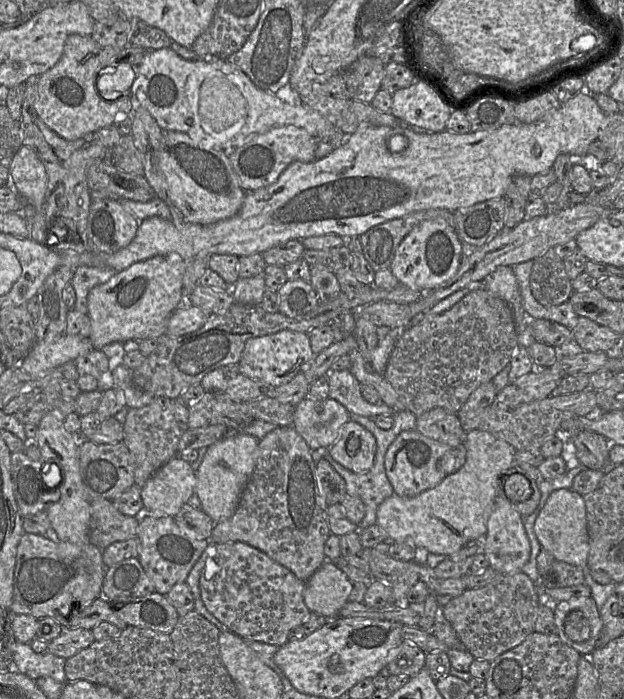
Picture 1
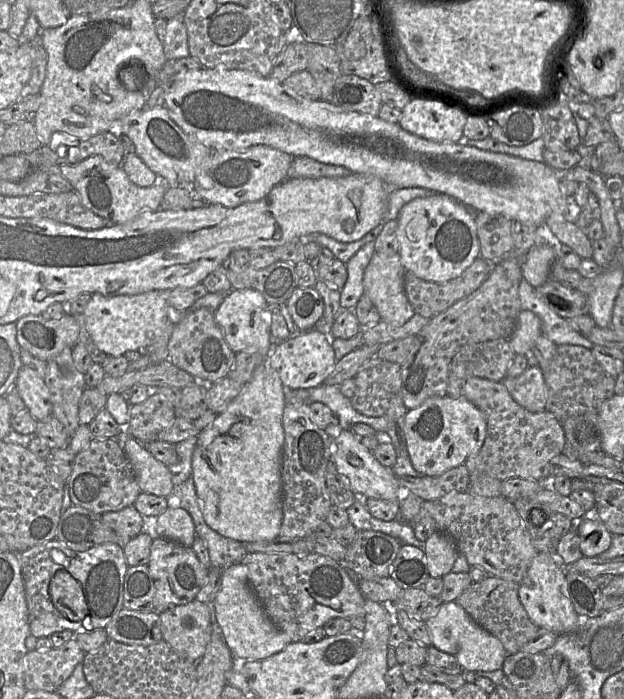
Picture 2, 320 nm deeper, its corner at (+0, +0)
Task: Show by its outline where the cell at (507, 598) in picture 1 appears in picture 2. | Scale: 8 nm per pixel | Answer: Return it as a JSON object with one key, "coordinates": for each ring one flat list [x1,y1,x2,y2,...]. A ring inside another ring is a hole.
{"coordinates":[[489,576,481,582,472,583,456,599,459,604,479,626,498,638,508,655,520,651,537,633,537,627,529,618,519,599,520,583]]}

